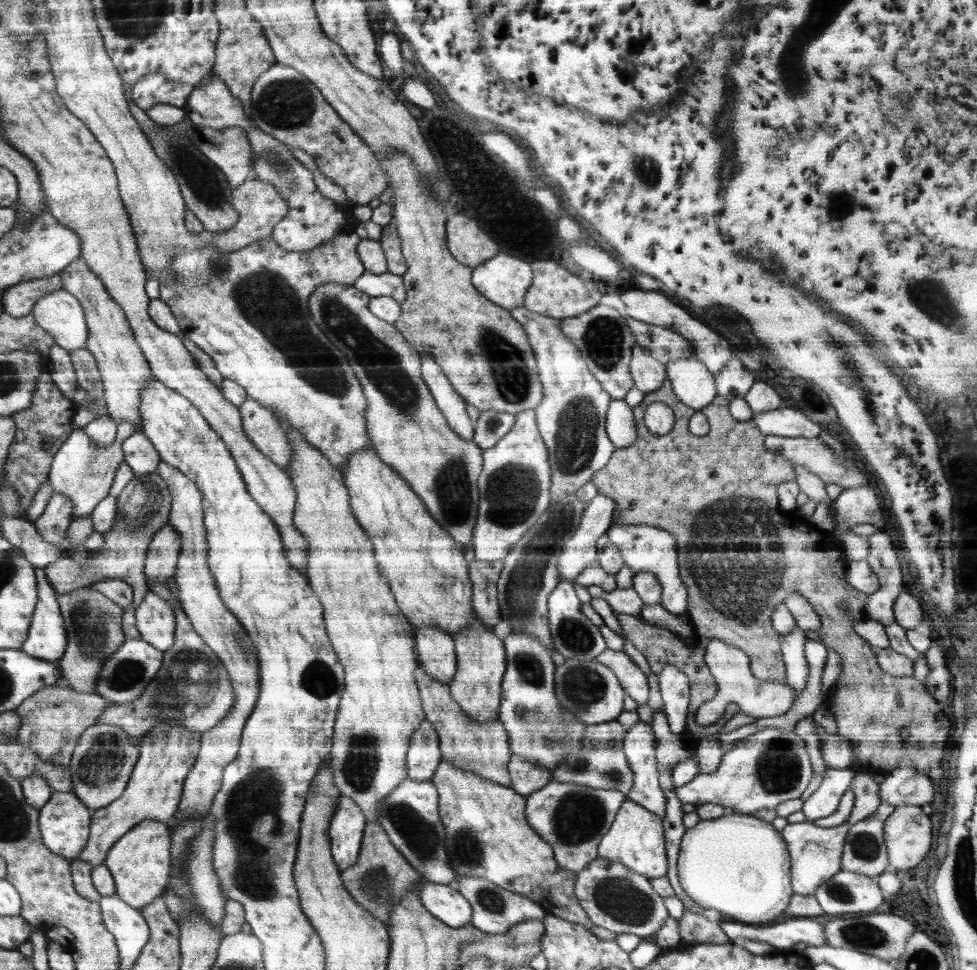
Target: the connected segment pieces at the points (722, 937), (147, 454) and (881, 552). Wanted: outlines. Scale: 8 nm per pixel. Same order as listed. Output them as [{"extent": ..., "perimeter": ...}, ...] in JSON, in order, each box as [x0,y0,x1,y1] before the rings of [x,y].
[{"extent":[680,908,732,944],"perimeter":[[[684,908],[684,914],[680,917],[680,938],[686,944],[718,943],[726,944],[732,942],[725,932],[720,928],[720,922],[708,920],[702,913],[694,913]]]},{"extent":[122,433,161,477],"perimeter":[[[132,433],[122,441],[124,461],[133,469],[134,477],[150,474],[158,468],[161,458],[144,433]]]},{"extent":[866,530,904,626],"perimeter":[[[884,530],[868,536],[870,552],[866,560],[878,575],[880,587],[866,599],[868,619],[877,620],[888,626],[895,622],[893,606],[900,593],[904,592],[899,550],[892,546],[890,535]]]}]

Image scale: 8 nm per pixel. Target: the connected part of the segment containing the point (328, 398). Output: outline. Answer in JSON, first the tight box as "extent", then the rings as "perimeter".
{"extent":[157,232,373,472],"perimeter":[[[352,232],[336,236],[334,240],[324,242],[324,244],[320,244],[320,246],[316,246],[314,250],[288,252],[281,246],[278,246],[272,236],[268,236],[268,238],[264,238],[264,240],[253,242],[246,248],[236,250],[236,252],[228,255],[220,255],[218,248],[214,248],[214,246],[206,246],[206,248],[194,250],[194,252],[184,250],[184,253],[181,253],[178,257],[171,260],[171,270],[173,270],[175,276],[177,276],[177,280],[173,284],[162,283],[158,280],[160,287],[157,299],[162,300],[170,307],[174,319],[182,332],[181,337],[190,338],[198,348],[202,349],[208,356],[211,356],[215,367],[222,373],[222,376],[224,378],[230,378],[230,380],[234,380],[234,382],[242,386],[250,399],[272,410],[272,412],[276,411],[280,413],[280,417],[284,417],[294,429],[302,433],[308,443],[314,445],[314,447],[318,447],[318,450],[322,451],[324,457],[330,461],[330,465],[336,467],[340,472],[344,472],[344,468],[346,468],[346,464],[348,464],[348,457],[350,457],[352,453],[362,451],[362,449],[366,449],[366,447],[370,447],[370,449],[373,448],[372,442],[370,442],[370,438],[368,438],[366,418],[364,418],[366,400],[362,394],[362,386],[360,386],[360,382],[358,378],[356,378],[354,370],[352,370],[350,364],[348,364],[348,358],[326,338],[312,321],[308,298],[312,295],[312,292],[314,292],[315,287],[320,284],[336,282],[337,284],[354,285],[356,280],[366,273],[365,267],[362,265],[356,252],[357,244],[360,241],[361,238],[355,232]]]}

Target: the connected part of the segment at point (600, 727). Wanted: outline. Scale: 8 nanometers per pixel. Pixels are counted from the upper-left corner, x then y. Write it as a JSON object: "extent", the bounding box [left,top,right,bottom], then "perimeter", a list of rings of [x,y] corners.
{"extent":[583,719,626,749],"perimeter":[[[615,719],[588,725],[583,737],[583,749],[623,749],[626,734],[625,726]]]}

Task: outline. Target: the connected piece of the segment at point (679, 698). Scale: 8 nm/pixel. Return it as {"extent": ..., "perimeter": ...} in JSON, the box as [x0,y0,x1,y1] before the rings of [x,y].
{"extent":[659,665,690,736],"perimeter":[[[668,665],[665,672],[661,672],[661,677],[663,681],[659,688],[669,729],[673,734],[682,736],[686,730],[686,716],[690,702],[688,675],[677,666]]]}

